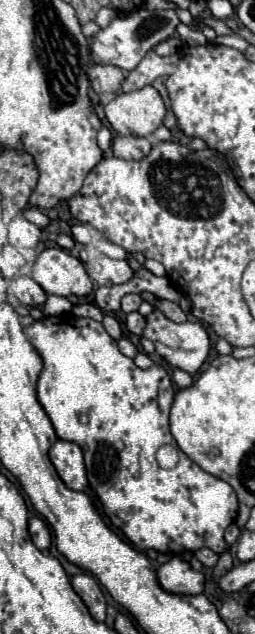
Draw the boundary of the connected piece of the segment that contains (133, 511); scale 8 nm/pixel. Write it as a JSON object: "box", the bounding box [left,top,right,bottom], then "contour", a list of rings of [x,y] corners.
{"box":[24,313,238,555],"contour":[[[72,313],[34,321],[24,333],[44,361],[44,369],[36,385],[38,403],[50,417],[58,439],[76,443],[82,449],[90,487],[102,503],[110,523],[120,529],[138,551],[156,549],[160,553],[194,553],[202,547],[208,547],[218,555],[228,551],[224,531],[236,521],[238,515],[238,499],[234,489],[222,479],[204,473],[184,453],[180,453],[180,463],[170,471],[156,463],[158,447],[174,443],[168,429],[174,385],[166,369],[160,365],[138,369],[130,357],[118,351],[116,341],[104,331],[102,323],[94,319],[80,319]]]}

